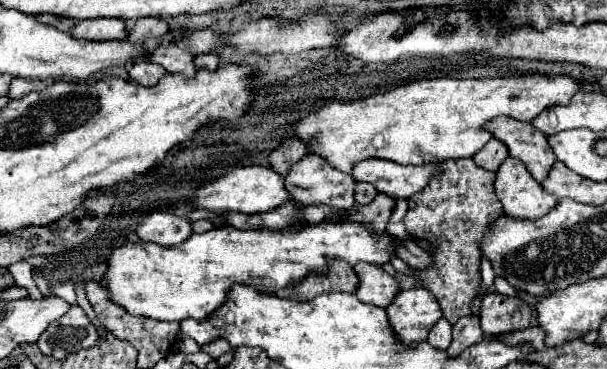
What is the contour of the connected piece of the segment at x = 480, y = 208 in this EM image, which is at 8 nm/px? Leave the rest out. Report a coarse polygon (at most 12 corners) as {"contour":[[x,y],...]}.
{"contour":[[471,158],[407,198],[433,246],[413,270],[449,324],[473,314],[481,240],[503,216],[495,172]]}

